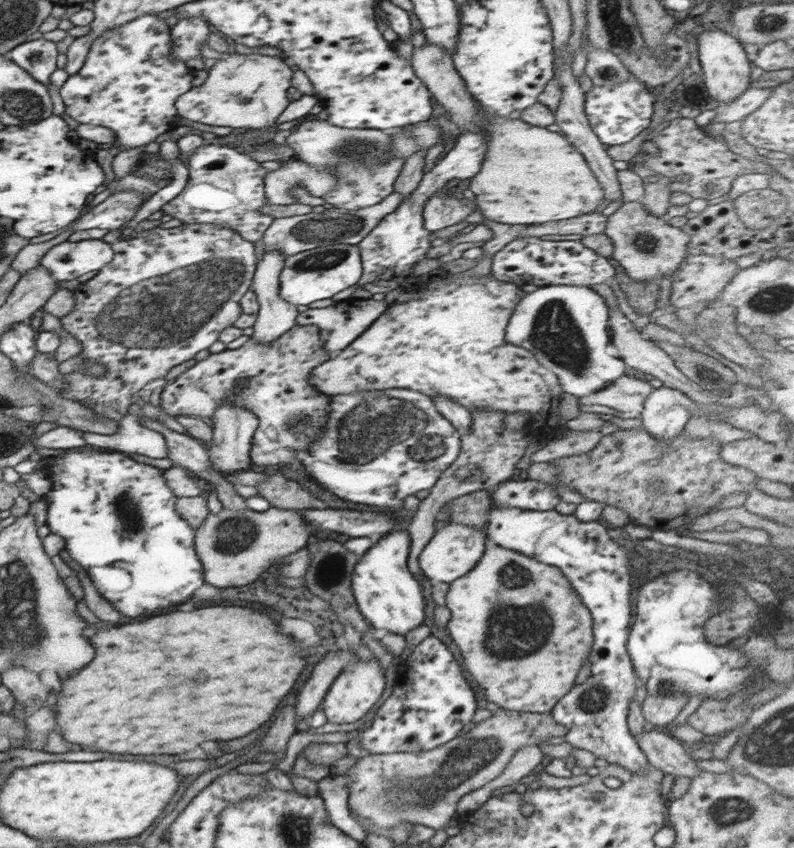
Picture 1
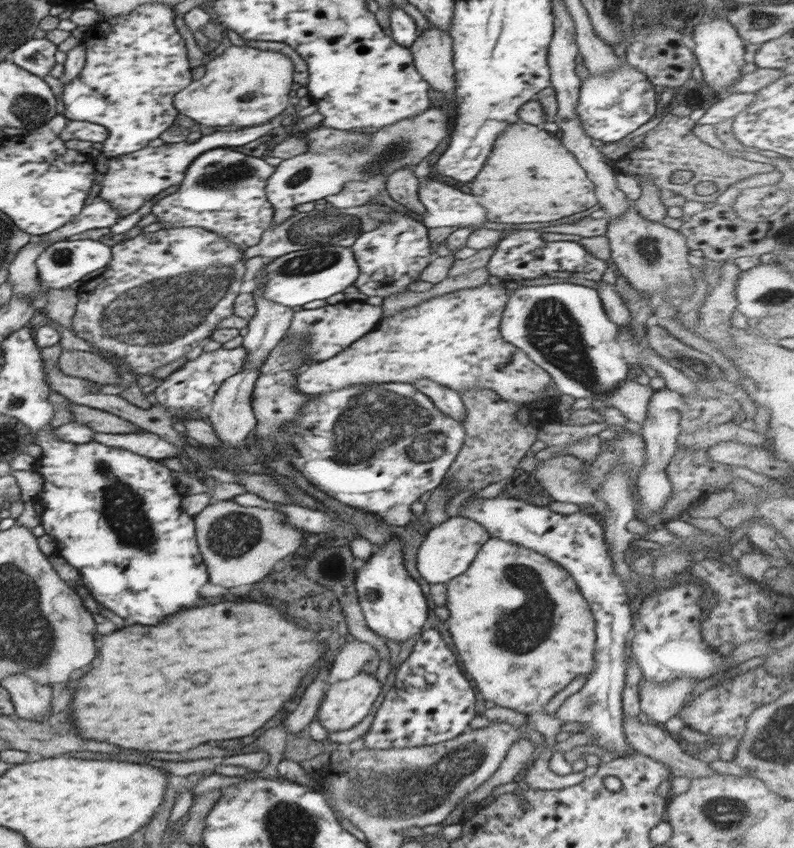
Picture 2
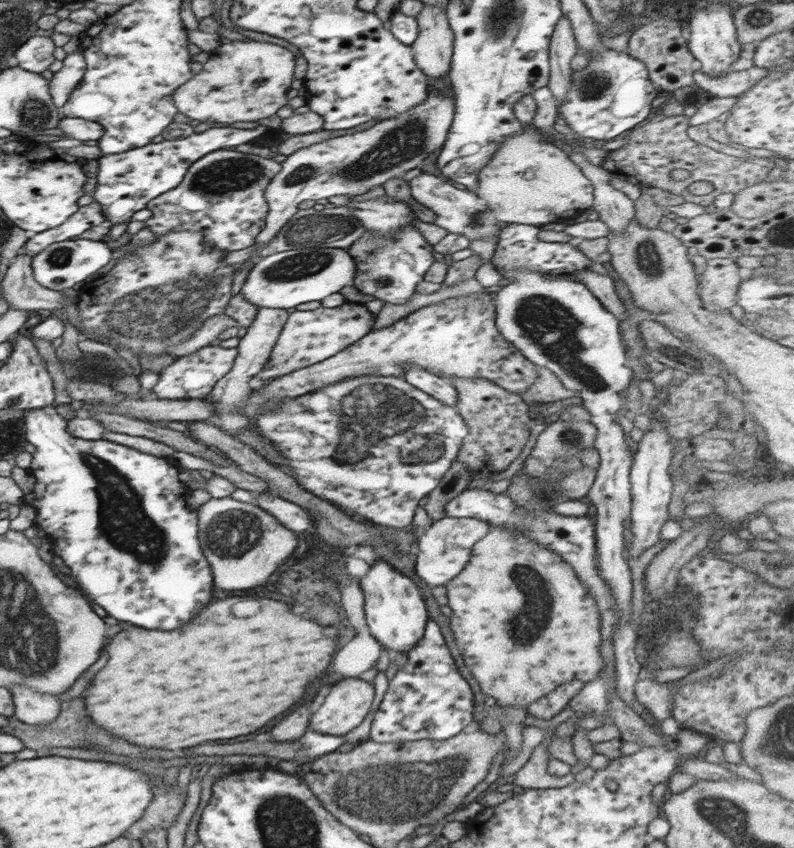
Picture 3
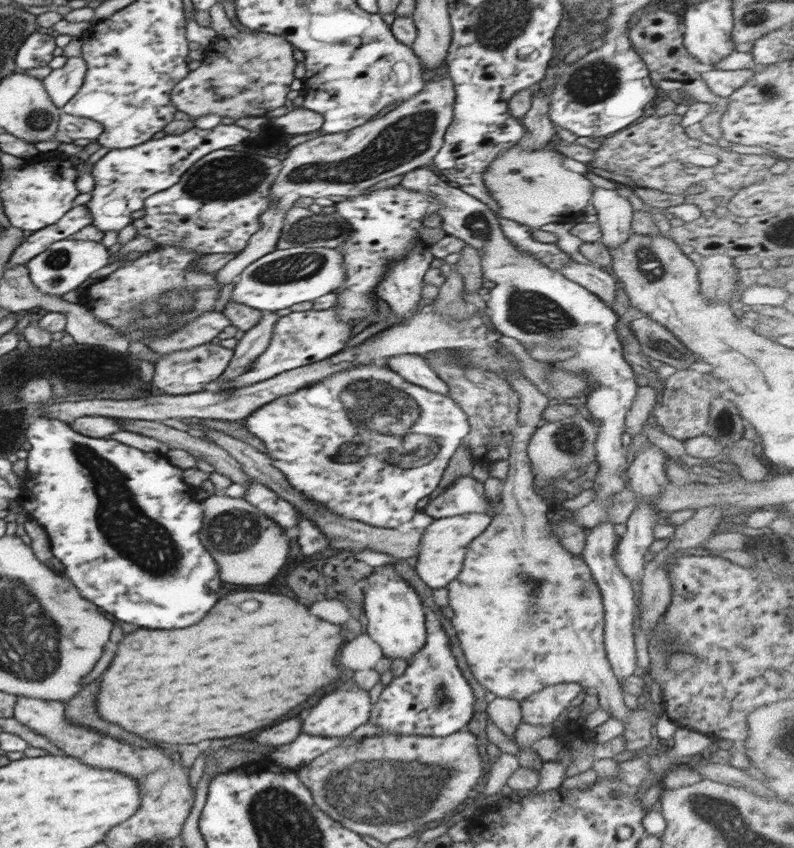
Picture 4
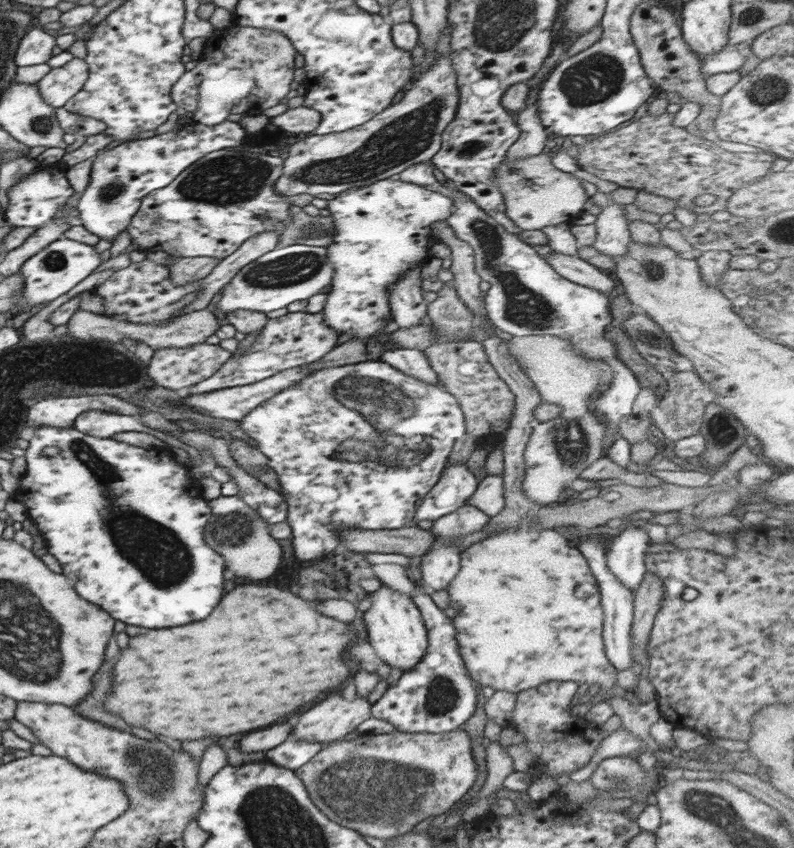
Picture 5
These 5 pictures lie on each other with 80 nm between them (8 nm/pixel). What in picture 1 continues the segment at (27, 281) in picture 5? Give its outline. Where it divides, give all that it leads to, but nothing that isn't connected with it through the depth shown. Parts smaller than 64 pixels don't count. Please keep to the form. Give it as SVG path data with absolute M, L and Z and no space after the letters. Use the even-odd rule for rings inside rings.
M102 239L66 241L50 249L39 265L50 272L58 285L62 285L69 280L76 280L78 276L100 271L113 257L111 245Z

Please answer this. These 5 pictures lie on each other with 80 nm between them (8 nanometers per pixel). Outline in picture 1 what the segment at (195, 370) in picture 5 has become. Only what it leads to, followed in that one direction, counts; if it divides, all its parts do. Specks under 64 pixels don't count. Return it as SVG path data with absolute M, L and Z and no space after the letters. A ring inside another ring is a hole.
M294 325L288 332L268 344L257 343L256 339L249 338L240 348L226 348L220 353L212 353L206 360L197 362L195 366L168 382L160 396L161 408L171 416L212 418L225 400L233 400L235 406L248 409L259 420L251 445L252 464L266 468L281 468L288 466L292 460L302 462L301 456L297 457L298 453L306 453L309 450L311 442L323 432L321 428L325 426L331 413L331 395L324 394L309 382L312 371L333 356L323 347L324 343L316 325ZM241 378L247 381L243 387L235 389L235 382L239 382Z

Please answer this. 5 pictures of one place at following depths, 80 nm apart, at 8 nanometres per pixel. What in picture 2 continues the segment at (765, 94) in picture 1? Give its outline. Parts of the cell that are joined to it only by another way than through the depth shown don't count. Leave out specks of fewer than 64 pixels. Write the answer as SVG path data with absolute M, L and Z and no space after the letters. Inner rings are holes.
M732 93L720 96L720 100L706 110L706 114L696 124L716 125L728 118L735 118L757 98L756 93Z

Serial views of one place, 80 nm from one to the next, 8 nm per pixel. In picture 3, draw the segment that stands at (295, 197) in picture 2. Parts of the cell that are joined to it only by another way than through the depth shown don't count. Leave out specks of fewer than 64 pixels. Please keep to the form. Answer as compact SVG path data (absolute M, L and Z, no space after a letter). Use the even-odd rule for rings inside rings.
M429 93L422 104L394 118L351 130L347 135L321 141L288 155L265 188L269 211L265 218L266 227L256 237L254 248L264 248L272 242L304 200L327 198L329 206L349 206L354 195L368 192L388 179L419 167L430 152L447 141L455 113L454 103L455 100L446 97L446 93Z

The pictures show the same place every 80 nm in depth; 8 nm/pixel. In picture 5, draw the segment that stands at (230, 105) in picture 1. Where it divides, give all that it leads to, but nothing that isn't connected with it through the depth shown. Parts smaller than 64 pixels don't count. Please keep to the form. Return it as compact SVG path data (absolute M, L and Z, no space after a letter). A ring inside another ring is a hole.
M232 26L219 32L215 30L210 38L206 38L205 48L198 60L198 65L193 69L184 72L184 74L174 83L171 88L172 100L184 108L187 112L196 112L199 103L200 84L204 80L220 80L232 74L234 70L240 69L246 94L240 96L234 106L232 114L246 112L246 106L254 106L260 110L272 108L280 104L280 100L292 90L290 84L294 82L294 60L296 60L297 50L294 48L292 41L284 34L270 30L254 27ZM246 97L246 98L244 98ZM246 104L246 106L244 106Z

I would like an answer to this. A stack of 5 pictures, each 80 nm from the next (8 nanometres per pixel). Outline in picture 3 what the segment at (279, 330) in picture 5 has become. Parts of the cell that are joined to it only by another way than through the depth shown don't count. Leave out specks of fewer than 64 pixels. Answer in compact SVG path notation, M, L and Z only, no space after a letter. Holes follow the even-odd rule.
M346 302L336 308L316 308L316 310L296 310L289 314L286 324L272 349L264 369L250 379L251 386L259 385L266 379L274 379L301 370L317 362L325 361L344 350L362 336L366 336L375 322L375 315L364 305Z

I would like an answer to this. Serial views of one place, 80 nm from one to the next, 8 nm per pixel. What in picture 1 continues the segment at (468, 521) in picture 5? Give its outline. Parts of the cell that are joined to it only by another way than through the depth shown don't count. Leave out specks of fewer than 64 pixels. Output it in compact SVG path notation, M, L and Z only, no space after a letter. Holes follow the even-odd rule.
M449 522L446 527L434 533L430 542L426 544L424 550L419 554L419 567L432 584L450 584L457 578L468 574L478 564L489 542L486 533L481 528Z

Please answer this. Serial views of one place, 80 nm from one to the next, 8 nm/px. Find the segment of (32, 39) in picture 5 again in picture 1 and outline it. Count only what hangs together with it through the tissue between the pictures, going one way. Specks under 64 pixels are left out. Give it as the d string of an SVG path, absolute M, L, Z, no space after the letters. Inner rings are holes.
M44 37L30 42L24 42L8 51L6 56L20 68L26 70L34 80L41 82L50 91L51 74L56 68L56 43Z

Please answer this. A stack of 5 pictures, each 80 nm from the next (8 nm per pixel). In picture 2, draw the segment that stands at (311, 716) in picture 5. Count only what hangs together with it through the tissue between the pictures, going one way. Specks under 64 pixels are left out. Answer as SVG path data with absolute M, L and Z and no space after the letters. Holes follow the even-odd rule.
M360 671L356 676L348 680L339 680L328 688L324 702L320 704L316 714L316 720L327 732L339 732L339 730L349 730L358 725L369 714L374 702L378 700L380 692L384 690L382 683L374 673Z

